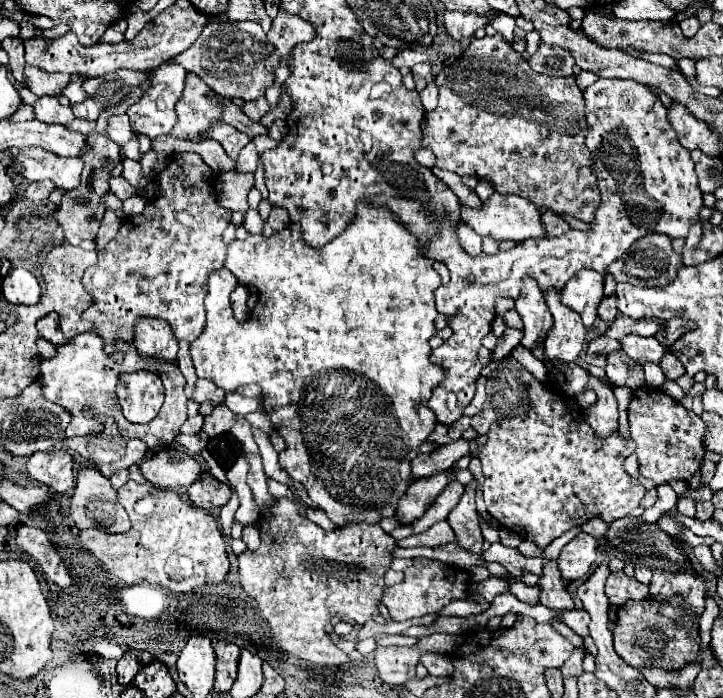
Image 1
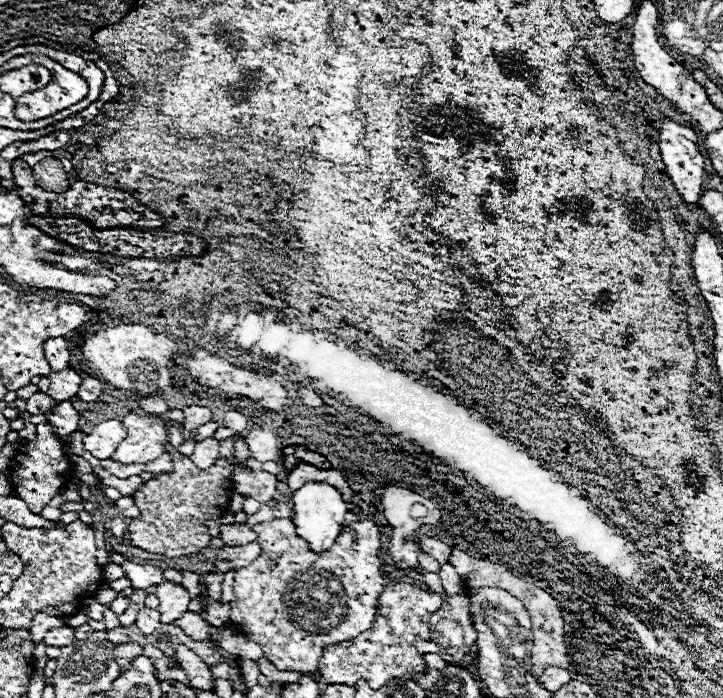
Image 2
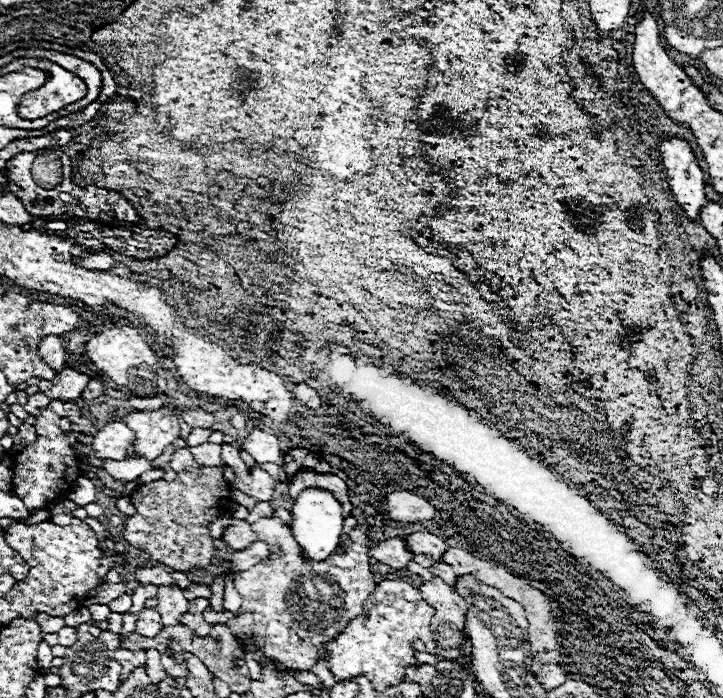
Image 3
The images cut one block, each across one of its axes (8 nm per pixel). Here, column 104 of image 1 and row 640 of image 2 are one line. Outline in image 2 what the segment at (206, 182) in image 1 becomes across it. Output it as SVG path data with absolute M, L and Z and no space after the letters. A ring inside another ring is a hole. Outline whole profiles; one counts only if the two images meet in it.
M274 518L272 522L258 524L254 526L254 532L258 534L256 542L262 548L262 554L250 566L236 570L234 594L238 600L230 602L230 622L236 624L240 636L256 642L278 670L314 672L318 670L324 646L352 640L374 626L378 596L386 586L378 524L362 520L342 526L336 544L322 554L310 550L310 544L296 534L296 526L290 518Z

